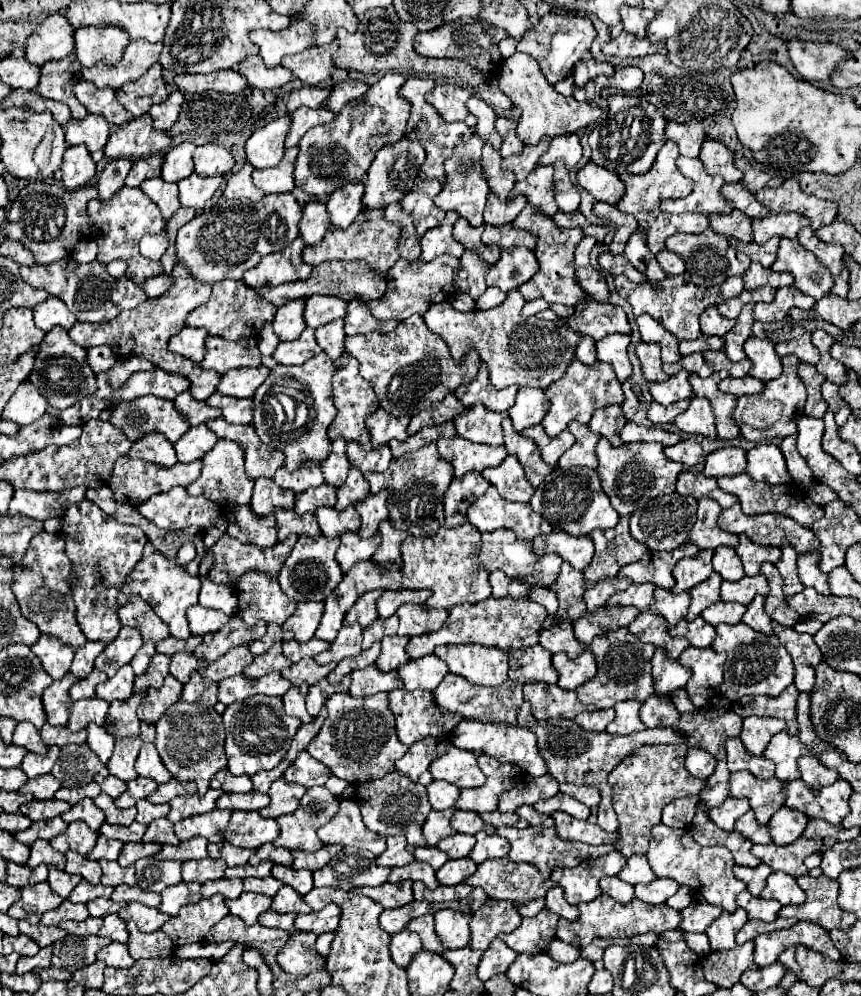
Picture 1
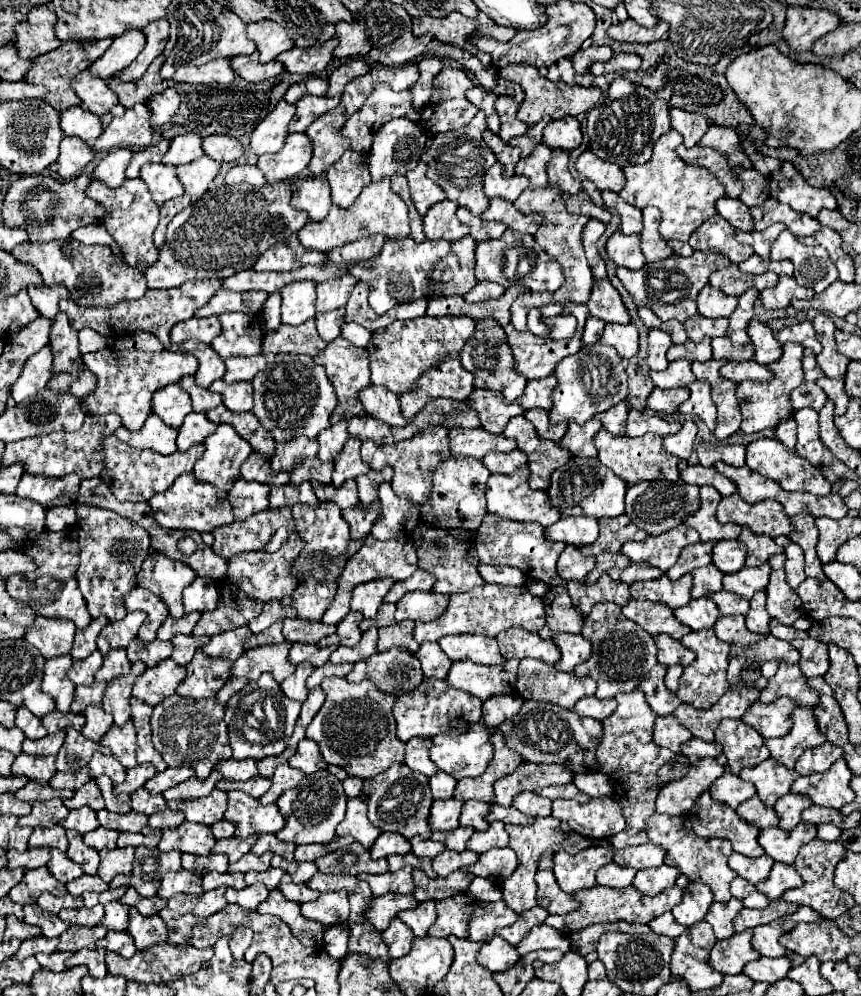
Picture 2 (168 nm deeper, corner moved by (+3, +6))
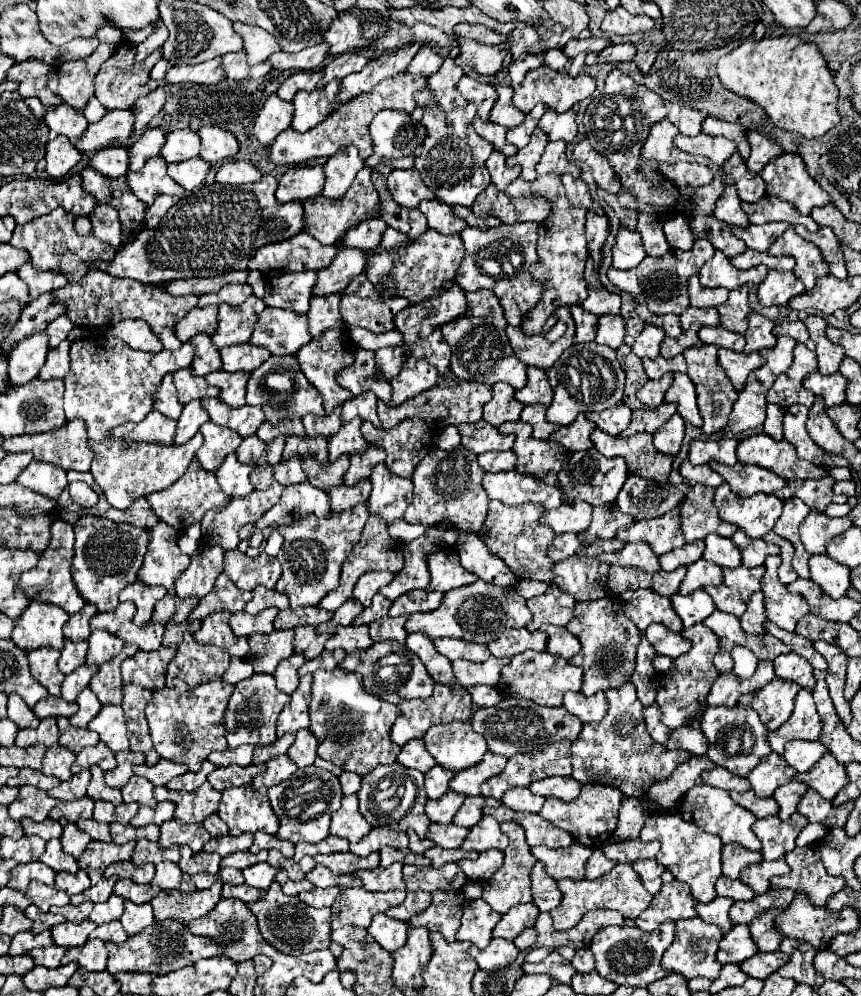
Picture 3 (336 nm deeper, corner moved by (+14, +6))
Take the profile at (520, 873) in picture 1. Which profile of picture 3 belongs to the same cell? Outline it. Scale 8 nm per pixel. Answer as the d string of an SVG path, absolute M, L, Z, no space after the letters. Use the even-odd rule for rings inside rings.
M489 849L479 853L475 861L459 861L457 863L461 871L467 875L471 881L487 881L499 867L501 867L501 851L499 849Z

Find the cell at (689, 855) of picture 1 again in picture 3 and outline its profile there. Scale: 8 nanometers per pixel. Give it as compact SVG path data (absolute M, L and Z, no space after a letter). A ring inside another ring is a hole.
M679 813L675 815L649 815L641 829L641 841L659 841L661 851L657 853L657 861L669 869L677 881L691 885L691 895L701 901L709 903L717 897L715 881L721 877L721 839L711 833L703 833L691 821L685 821Z

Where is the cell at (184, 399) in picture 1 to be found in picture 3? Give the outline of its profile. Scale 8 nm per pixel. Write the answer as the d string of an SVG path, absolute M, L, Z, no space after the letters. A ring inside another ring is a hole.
M179 369L173 373L175 387L177 387L177 397L185 405L193 399L205 399L205 397L217 397L219 389L207 385L203 377L191 375L191 369Z

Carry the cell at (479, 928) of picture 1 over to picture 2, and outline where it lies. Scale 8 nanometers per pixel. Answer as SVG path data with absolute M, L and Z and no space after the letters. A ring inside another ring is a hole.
M496 901L496 903L478 903L472 919L470 919L470 929L468 929L468 939L472 941L480 941L486 943L494 937L496 929L500 927L508 927L518 919L518 915L514 911L510 911L506 907L504 901Z

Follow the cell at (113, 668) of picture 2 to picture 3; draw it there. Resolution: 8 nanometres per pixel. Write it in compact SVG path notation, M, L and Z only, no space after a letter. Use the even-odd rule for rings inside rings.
M93 631L87 643L89 643L89 651L87 651L89 665L103 665L105 661L111 661L117 653L121 653L125 645L119 637L105 631Z

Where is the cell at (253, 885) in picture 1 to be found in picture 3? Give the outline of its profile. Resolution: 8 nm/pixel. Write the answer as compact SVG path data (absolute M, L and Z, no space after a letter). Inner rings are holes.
M257 863L257 865L247 867L247 869L243 871L245 885L259 887L259 889L269 889L271 881L275 879L275 873L277 873L277 869L271 867L269 863Z

